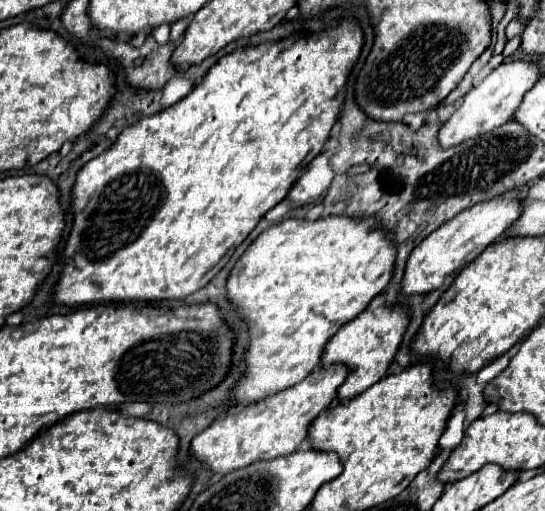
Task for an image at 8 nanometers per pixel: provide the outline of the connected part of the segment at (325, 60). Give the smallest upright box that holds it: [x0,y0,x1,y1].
[51,18,363,306]

